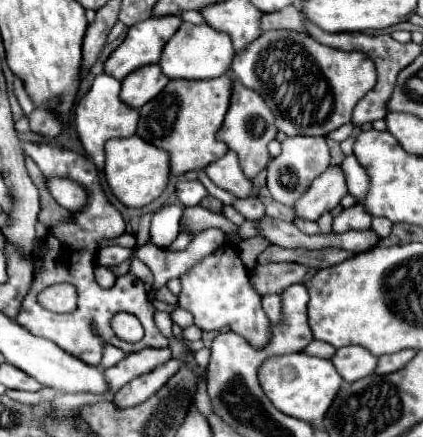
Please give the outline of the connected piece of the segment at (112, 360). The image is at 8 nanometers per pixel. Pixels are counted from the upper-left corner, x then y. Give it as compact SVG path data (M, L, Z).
M105 345L101 365L103 365L103 367L111 367L111 365L119 363L119 359L121 359L123 355L125 355L125 353L123 353L121 349L117 349L117 347L113 347L113 345Z

